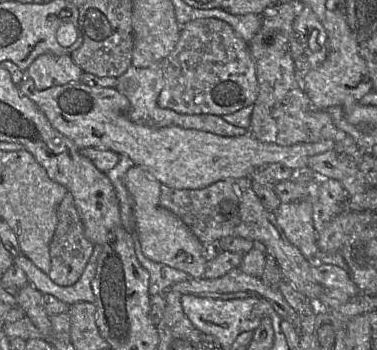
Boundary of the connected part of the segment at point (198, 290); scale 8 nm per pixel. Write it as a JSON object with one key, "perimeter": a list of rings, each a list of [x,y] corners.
{"perimeter":[[[239,267],[230,270],[222,277],[215,279],[189,279],[171,286],[173,291],[182,295],[194,295],[214,299],[242,299],[261,297],[270,302],[283,320],[290,322],[299,334],[300,321],[295,310],[287,303],[279,289],[266,286],[260,277],[242,272]]]}

